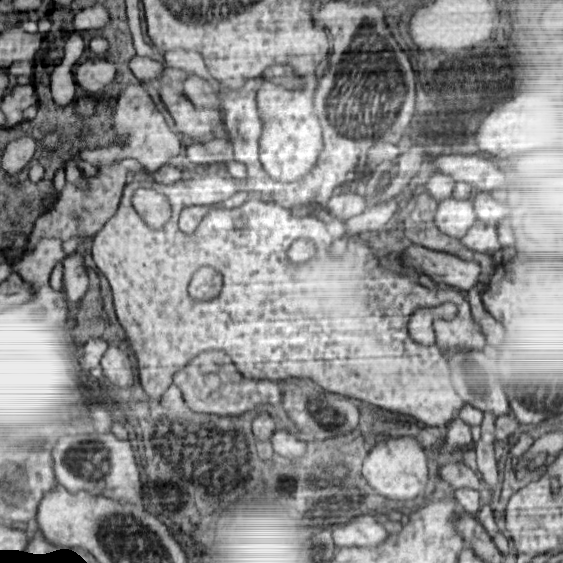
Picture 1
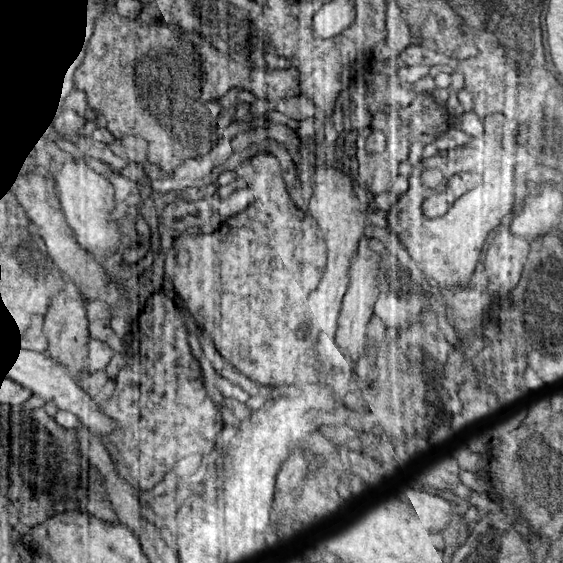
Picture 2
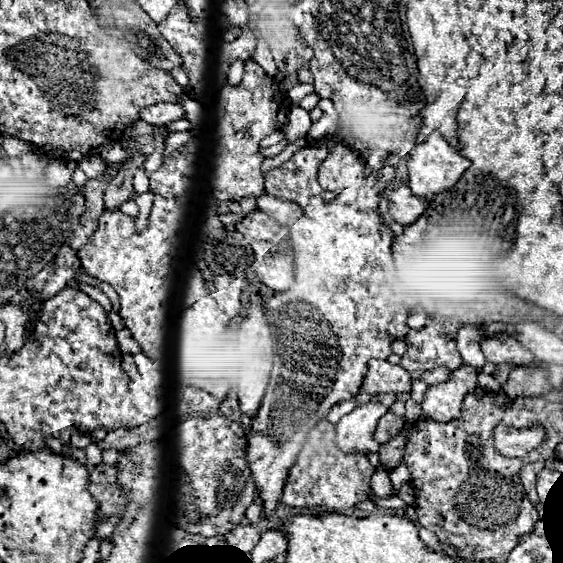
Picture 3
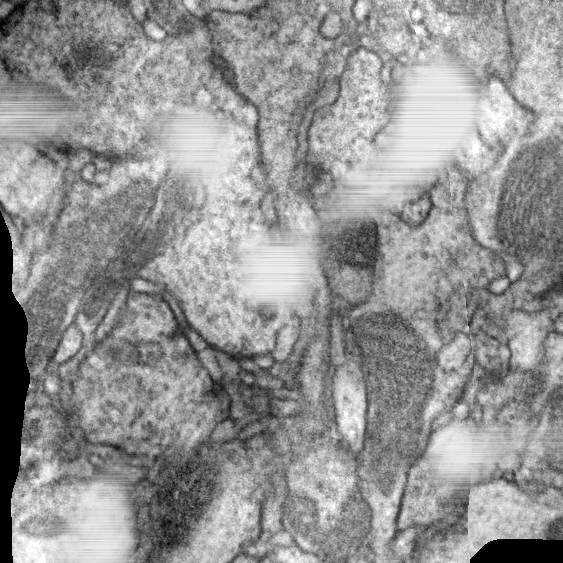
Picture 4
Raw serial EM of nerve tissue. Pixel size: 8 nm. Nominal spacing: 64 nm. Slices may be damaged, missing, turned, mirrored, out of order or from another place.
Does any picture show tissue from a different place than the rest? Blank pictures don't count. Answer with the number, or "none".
1

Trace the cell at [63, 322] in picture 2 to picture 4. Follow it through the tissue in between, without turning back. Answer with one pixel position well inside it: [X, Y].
[36, 236]

